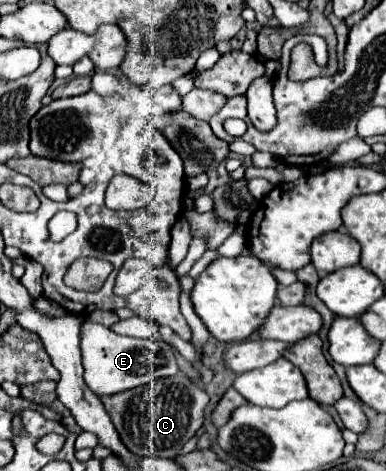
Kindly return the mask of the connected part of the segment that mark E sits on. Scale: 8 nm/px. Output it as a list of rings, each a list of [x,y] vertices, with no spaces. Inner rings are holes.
[[[86,319],[80,325],[80,351],[84,365],[84,381],[96,395],[114,395],[118,391],[146,385],[156,377],[172,377],[178,373],[176,357],[170,345],[156,343],[150,339],[118,335],[112,329]]]

